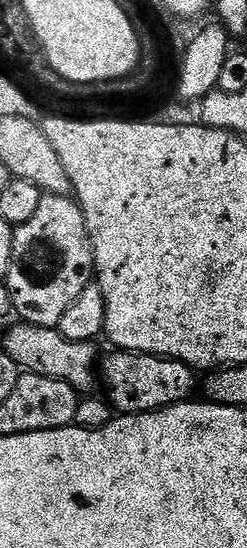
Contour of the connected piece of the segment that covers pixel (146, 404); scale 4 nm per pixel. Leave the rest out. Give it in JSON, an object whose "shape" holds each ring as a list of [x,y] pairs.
{"shape":[[[110,351],[100,361],[100,381],[106,384],[108,400],[119,414],[127,413],[156,413],[169,405],[179,405],[181,401],[189,401],[194,393],[195,370],[182,361],[173,361],[170,357],[153,357],[147,353],[128,353],[125,351]]]}

